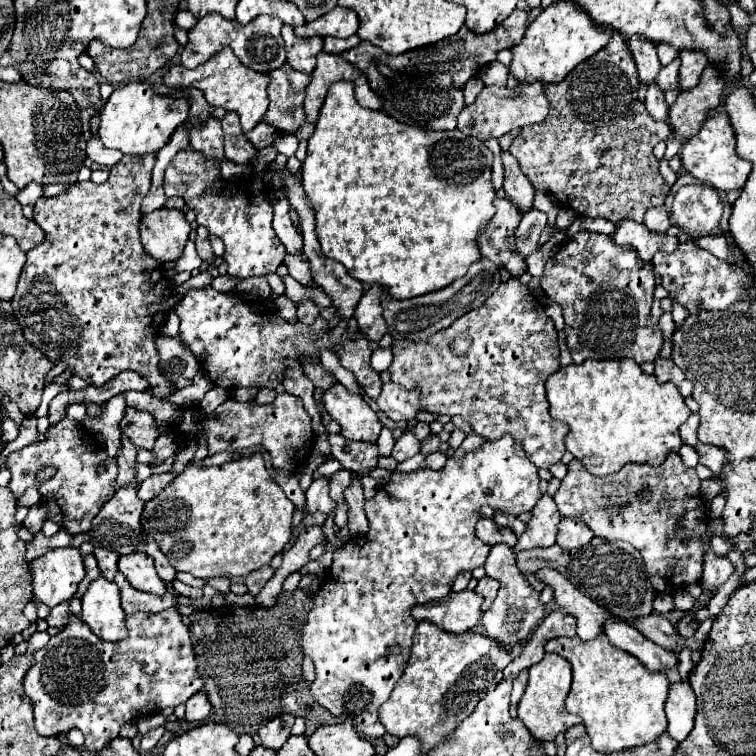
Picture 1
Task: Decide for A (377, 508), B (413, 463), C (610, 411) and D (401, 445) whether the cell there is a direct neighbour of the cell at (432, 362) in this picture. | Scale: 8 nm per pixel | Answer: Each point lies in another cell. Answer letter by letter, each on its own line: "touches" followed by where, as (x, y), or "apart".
A: touches (520, 443)
B: apart
C: touches (549, 407)
D: apart

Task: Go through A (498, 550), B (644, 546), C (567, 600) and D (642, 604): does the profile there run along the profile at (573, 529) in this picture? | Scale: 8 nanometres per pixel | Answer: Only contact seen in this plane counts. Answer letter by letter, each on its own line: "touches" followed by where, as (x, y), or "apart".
A: apart
B: touches (582, 521)
C: apart
D: touches (573, 548)

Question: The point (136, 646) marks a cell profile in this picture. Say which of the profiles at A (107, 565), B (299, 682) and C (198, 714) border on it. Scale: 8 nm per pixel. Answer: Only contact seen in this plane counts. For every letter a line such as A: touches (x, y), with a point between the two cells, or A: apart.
A: apart
B: touches (195, 659)
C: touches (192, 695)

